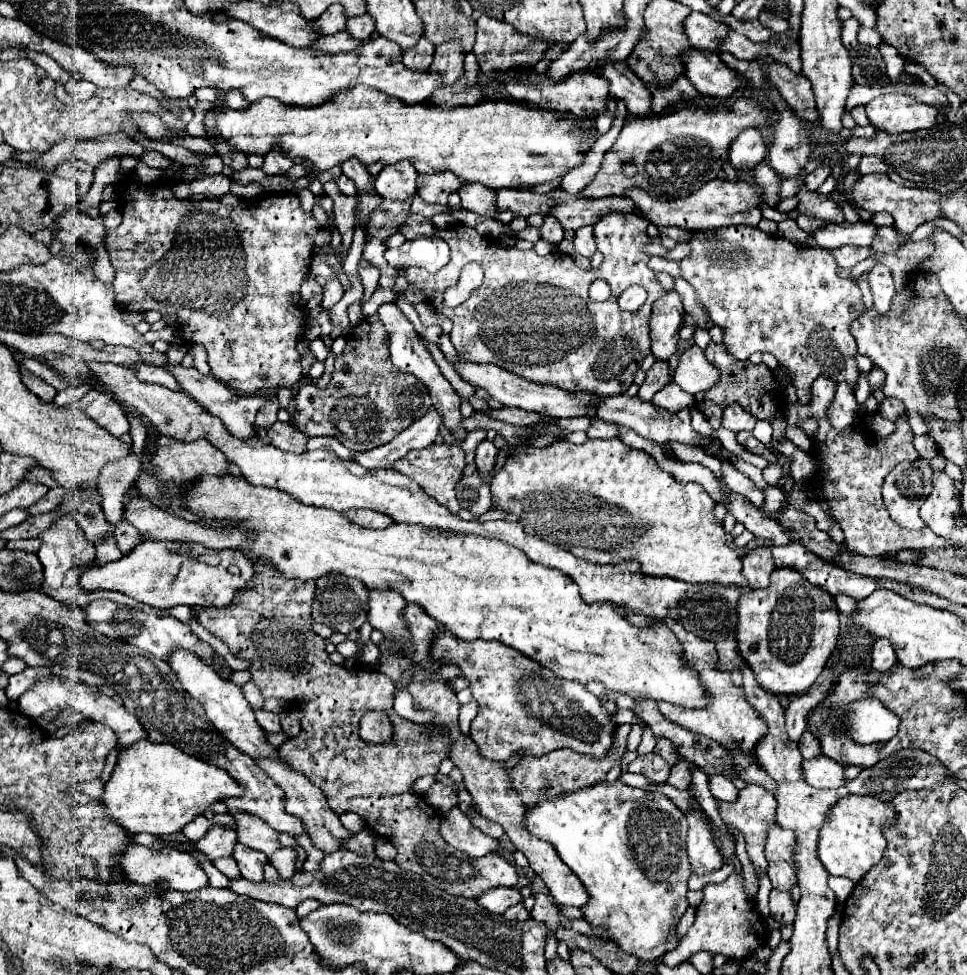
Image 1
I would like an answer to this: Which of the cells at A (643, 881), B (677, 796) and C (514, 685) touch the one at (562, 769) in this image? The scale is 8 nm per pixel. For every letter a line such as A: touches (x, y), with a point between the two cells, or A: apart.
A: touches (564, 792)
B: apart
C: touches (576, 750)

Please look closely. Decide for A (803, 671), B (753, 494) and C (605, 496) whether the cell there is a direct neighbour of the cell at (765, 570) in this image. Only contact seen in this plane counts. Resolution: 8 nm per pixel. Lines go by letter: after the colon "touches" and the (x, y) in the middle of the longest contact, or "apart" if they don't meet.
A: touches (766, 586)
B: apart
C: touches (743, 573)

